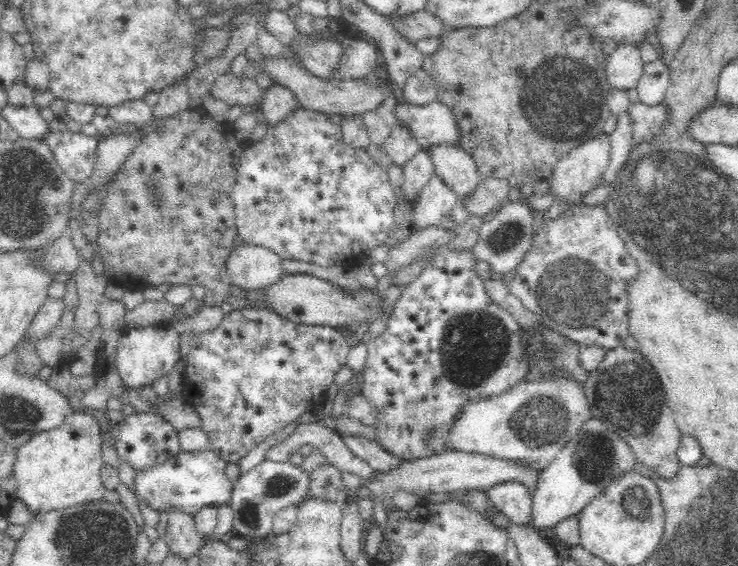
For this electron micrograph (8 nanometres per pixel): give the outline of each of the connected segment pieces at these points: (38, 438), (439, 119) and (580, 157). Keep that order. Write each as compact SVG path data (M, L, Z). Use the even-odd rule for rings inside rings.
M86 410L70 412L58 426L33 434L28 442L16 448L13 470L17 499L35 513L102 501L105 491L100 447L99 425Z
M398 99L393 113L398 127L408 129L412 139L424 150L440 144L458 144L458 124L450 108L441 102L434 100L418 106Z
M604 133L564 154L550 174L550 191L556 194L555 198L568 198L582 204L582 196L602 184L600 179L608 167L610 151L610 135ZM579 198L580 200L578 200Z

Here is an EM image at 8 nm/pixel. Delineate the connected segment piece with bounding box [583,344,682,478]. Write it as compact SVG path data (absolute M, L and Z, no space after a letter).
M623 344L608 349L583 389L592 416L604 422L632 447L637 462L663 478L672 478L676 474L680 466L677 448L682 434L672 409L667 405L658 373L638 349L628 349Z

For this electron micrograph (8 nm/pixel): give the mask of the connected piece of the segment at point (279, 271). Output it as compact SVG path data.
M244 243L236 246L227 258L227 272L231 284L250 290L264 291L285 276L283 258L272 250Z

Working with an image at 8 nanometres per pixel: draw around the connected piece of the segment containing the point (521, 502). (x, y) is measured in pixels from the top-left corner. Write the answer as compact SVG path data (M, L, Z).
M502 482L486 491L490 505L510 523L529 527L533 520L532 499L526 486L518 482Z

